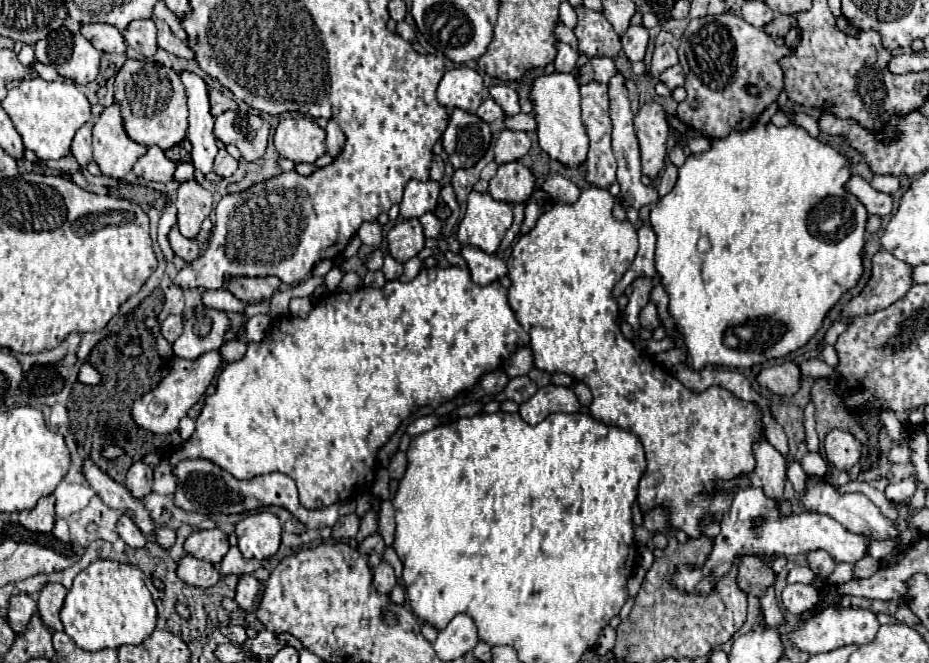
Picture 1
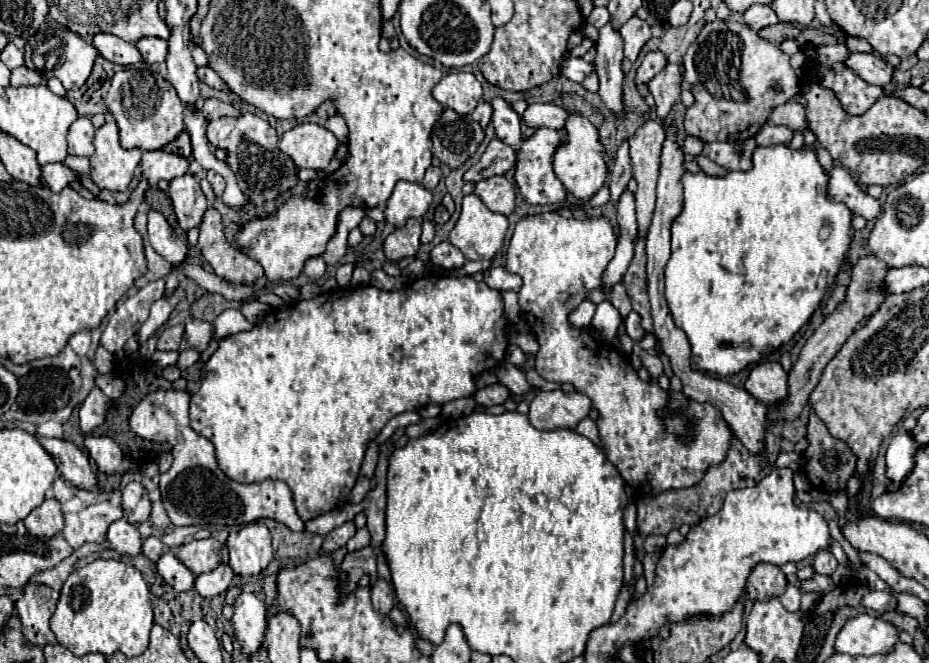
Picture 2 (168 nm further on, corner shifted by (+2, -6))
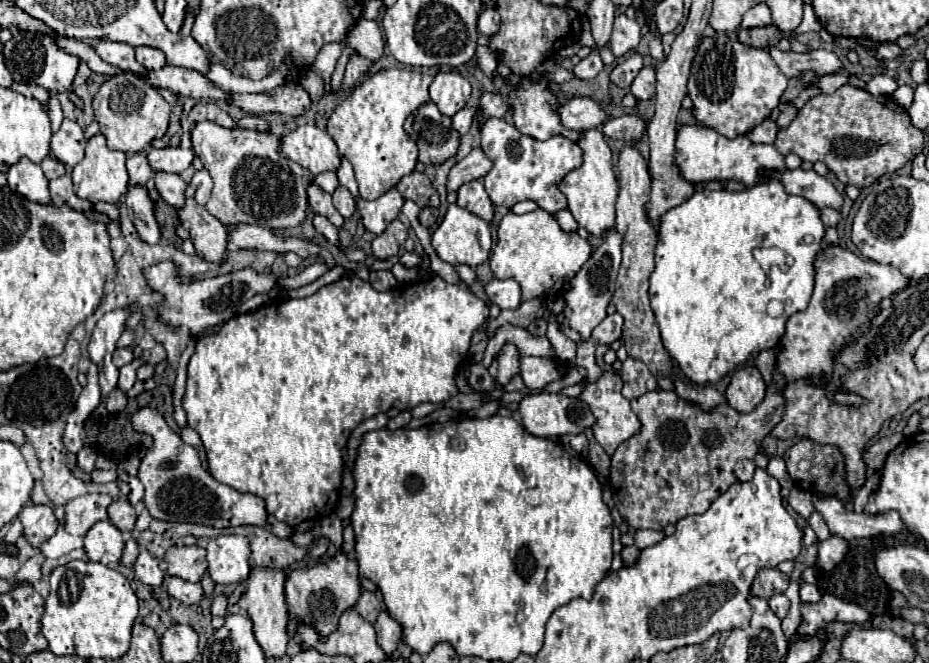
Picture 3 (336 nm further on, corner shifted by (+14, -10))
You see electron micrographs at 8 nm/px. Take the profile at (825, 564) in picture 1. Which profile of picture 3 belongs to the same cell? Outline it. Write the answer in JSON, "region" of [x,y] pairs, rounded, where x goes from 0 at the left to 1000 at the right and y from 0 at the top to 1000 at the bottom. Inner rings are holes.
{"region":[[[895,807],[892,813],[884,816],[882,837],[879,837],[879,855],[888,858],[888,861],[897,861],[901,852],[905,852],[910,846],[914,825],[916,825],[916,819],[901,807]]]}

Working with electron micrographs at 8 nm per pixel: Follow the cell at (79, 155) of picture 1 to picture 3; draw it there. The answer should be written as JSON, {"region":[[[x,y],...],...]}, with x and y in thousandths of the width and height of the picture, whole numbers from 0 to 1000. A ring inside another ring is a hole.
{"region":[[[68,179],[66,195],[55,207],[55,228],[72,252],[81,252],[89,240],[91,219],[89,195],[76,179]]]}

